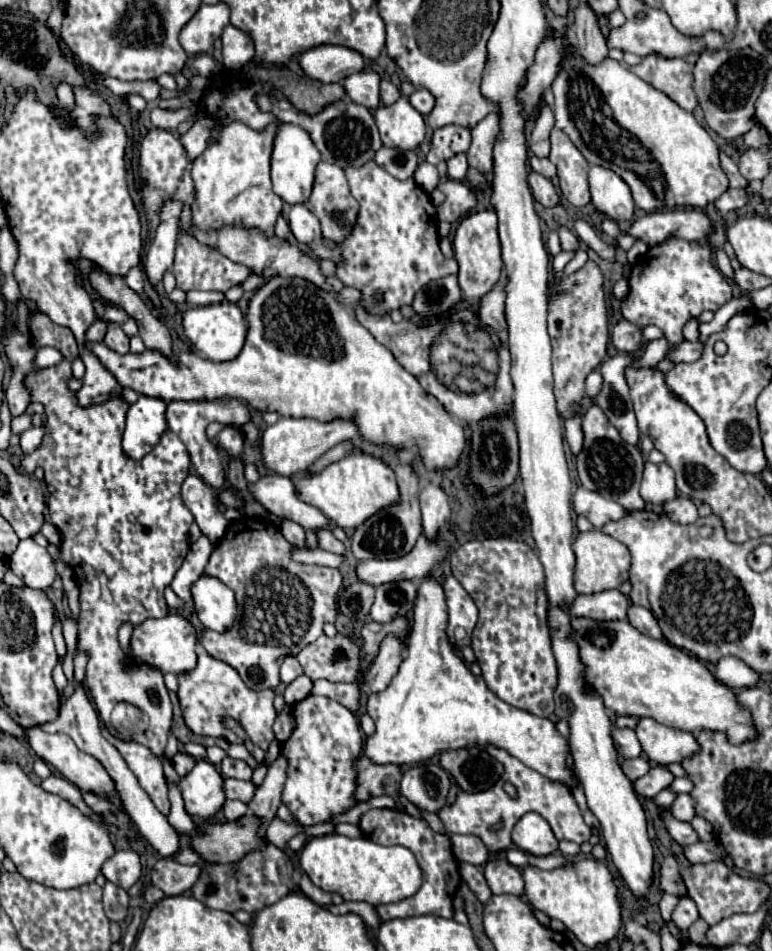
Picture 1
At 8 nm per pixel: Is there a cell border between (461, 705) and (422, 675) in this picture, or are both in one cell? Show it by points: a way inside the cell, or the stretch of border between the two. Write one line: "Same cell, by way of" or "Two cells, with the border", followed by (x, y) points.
Same cell, by way of (454, 708), (428, 709)

